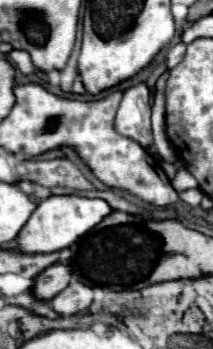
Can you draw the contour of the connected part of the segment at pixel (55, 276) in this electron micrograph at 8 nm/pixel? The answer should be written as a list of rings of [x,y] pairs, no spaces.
[[[55,263],[49,269],[45,269],[45,273],[35,277],[35,285],[33,285],[33,295],[37,299],[53,299],[57,293],[61,293],[69,281],[71,281],[73,269],[69,265],[63,263]]]

